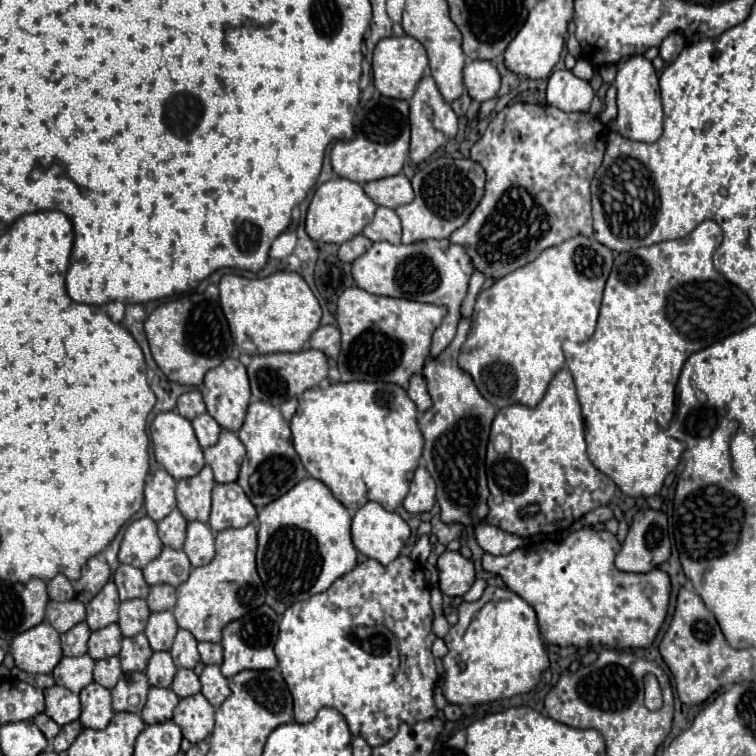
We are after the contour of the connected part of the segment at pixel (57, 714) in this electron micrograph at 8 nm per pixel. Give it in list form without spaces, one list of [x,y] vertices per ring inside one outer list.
[[[52,686],[44,690],[46,714],[58,724],[64,726],[80,718],[80,698],[64,686]]]

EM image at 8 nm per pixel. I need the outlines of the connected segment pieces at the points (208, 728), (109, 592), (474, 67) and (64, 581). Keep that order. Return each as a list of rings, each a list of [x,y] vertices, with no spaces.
[[[194,694],[180,700],[172,720],[182,728],[182,736],[192,744],[196,744],[212,734],[214,708],[202,694]]]
[[[108,582],[98,592],[98,596],[86,604],[86,622],[90,630],[100,630],[108,624],[118,622],[118,606],[120,606],[118,590],[114,582]]]
[[[470,60],[464,66],[464,84],[472,100],[486,102],[500,90],[500,74],[488,60]]]
[[[58,574],[54,576],[50,582],[48,582],[48,596],[50,600],[72,600],[74,598],[74,588],[72,588],[72,582],[64,576],[64,574]]]

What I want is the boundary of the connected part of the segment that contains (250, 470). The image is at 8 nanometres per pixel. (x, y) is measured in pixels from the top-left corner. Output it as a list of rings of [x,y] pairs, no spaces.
[[[260,400],[252,402],[248,406],[248,414],[238,432],[238,438],[246,446],[246,458],[242,462],[240,476],[236,482],[256,508],[264,508],[266,504],[274,502],[276,498],[286,494],[292,486],[296,486],[300,480],[308,476],[300,462],[300,456],[294,450],[292,432],[288,422],[280,414],[280,408]]]

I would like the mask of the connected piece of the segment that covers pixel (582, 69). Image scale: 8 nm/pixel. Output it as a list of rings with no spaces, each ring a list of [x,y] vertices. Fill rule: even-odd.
[[[578,58],[578,62],[576,62],[576,66],[574,66],[574,70],[572,70],[578,78],[582,78],[582,80],[592,80],[592,76],[594,76],[594,66],[588,62],[588,60],[584,60],[584,58]]]

